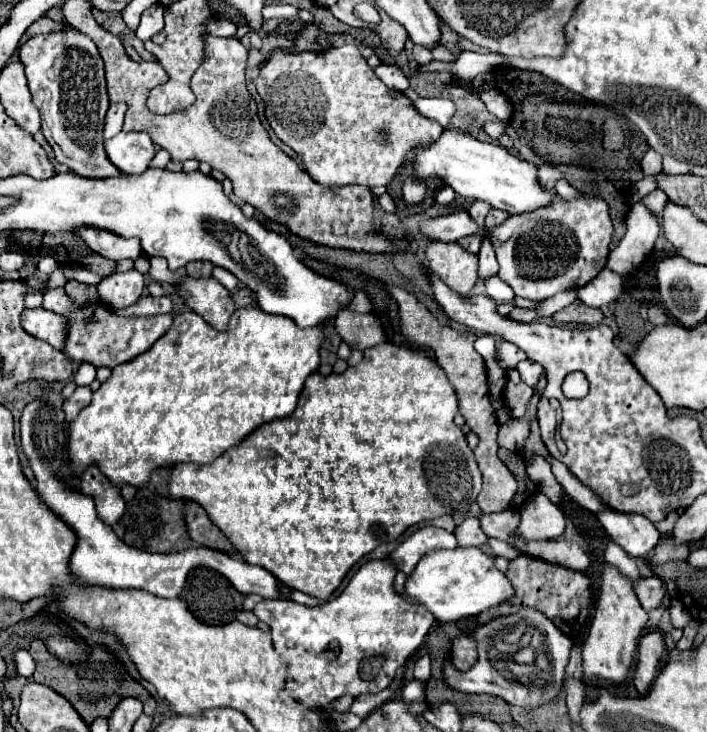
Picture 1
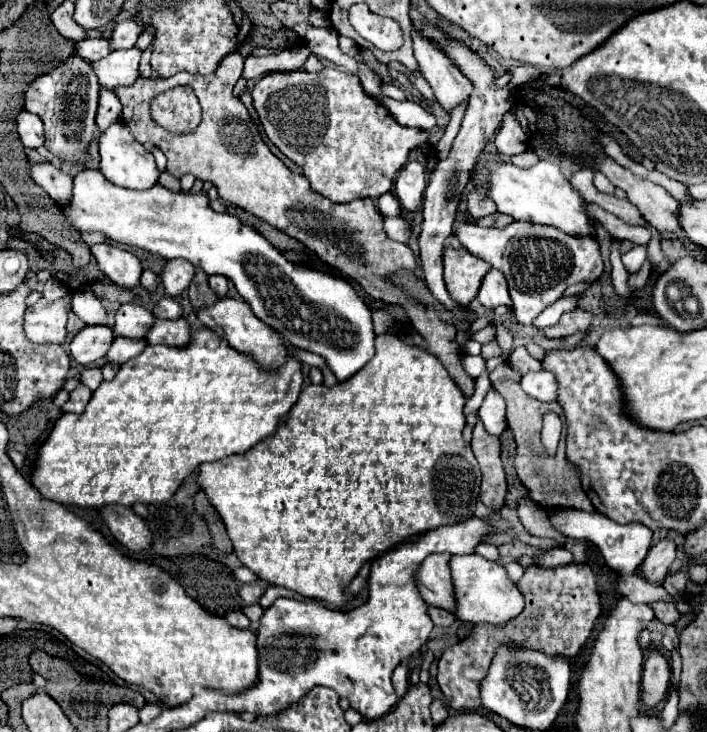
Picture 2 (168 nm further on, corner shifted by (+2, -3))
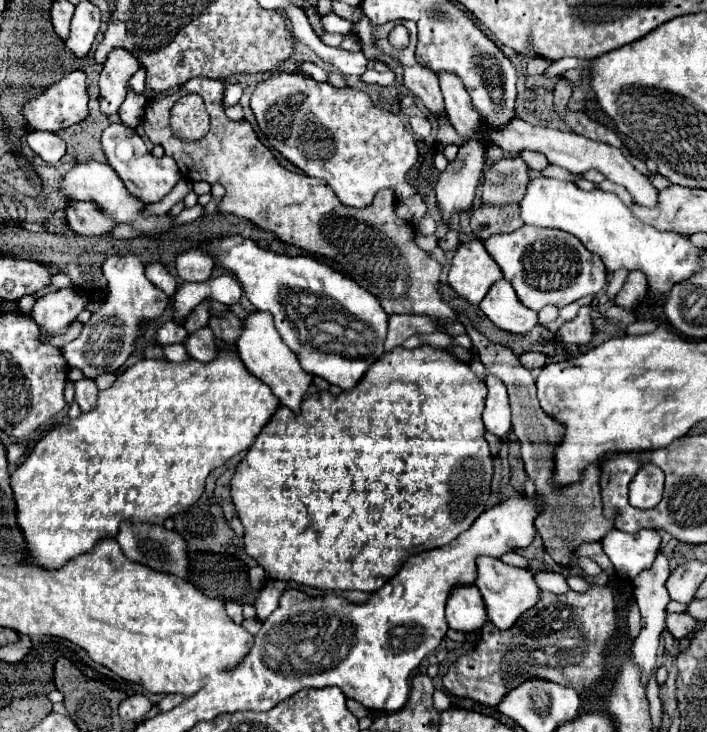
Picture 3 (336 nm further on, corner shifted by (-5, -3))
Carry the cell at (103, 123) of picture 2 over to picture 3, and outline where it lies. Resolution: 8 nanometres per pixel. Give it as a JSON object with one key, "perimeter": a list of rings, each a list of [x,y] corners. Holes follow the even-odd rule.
{"perimeter":[[[116,50],[108,56],[104,70],[100,72],[100,110],[110,116],[120,110],[120,104],[126,98],[126,86],[130,76],[138,70],[136,58],[130,52]]]}

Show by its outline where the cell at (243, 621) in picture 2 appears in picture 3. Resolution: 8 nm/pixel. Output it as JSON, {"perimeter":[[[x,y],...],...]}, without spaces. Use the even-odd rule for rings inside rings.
{"perimeter":[[[226,602],[224,606],[226,606],[226,614],[230,616],[230,620],[236,622],[236,624],[242,624],[242,620],[244,620],[244,616],[242,616],[242,606],[240,606],[238,602]]]}

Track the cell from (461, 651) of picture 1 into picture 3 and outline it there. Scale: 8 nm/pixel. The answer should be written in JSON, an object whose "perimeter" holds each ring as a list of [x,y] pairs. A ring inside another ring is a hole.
{"perimeter":[[[592,586],[590,592],[586,594],[578,594],[578,592],[568,592],[568,594],[552,594],[552,592],[542,592],[540,602],[530,608],[528,612],[524,612],[524,616],[520,616],[520,620],[506,632],[500,632],[492,622],[488,622],[482,628],[482,638],[480,644],[464,654],[462,658],[458,658],[446,672],[444,676],[444,688],[460,698],[472,698],[476,702],[482,702],[486,706],[498,706],[500,700],[514,690],[516,686],[520,686],[526,680],[532,678],[542,678],[542,680],[552,680],[556,684],[564,684],[574,688],[578,694],[586,694],[590,692],[604,676],[606,670],[606,648],[610,644],[610,638],[616,632],[616,612],[614,612],[614,596],[612,590],[608,586]],[[552,646],[558,650],[550,650],[550,652],[540,652],[542,648]]]}

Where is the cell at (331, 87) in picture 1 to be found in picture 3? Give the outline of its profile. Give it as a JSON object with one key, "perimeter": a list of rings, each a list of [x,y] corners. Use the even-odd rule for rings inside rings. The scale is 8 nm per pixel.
{"perimeter":[[[282,72],[256,86],[250,98],[250,108],[268,142],[304,174],[326,180],[344,206],[366,208],[382,188],[392,188],[400,200],[416,193],[416,188],[406,180],[406,172],[418,160],[418,148],[412,132],[404,124],[402,116],[380,112],[378,108],[374,108],[370,98],[362,90],[350,86],[334,88],[332,84],[320,84],[304,74]]]}

